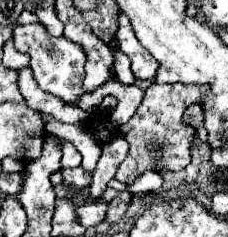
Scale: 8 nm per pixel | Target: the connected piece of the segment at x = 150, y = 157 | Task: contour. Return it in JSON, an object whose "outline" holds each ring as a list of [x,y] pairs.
{"outline":[[[163,84],[149,86],[145,90],[143,102],[127,124],[115,124],[107,112],[93,110],[89,118],[83,122],[91,136],[99,140],[99,144],[107,144],[109,140],[121,136],[129,142],[129,154],[121,162],[115,178],[125,184],[133,184],[137,176],[149,170],[181,170],[191,162],[191,142],[195,136],[195,128],[183,122],[183,114],[191,104],[203,104],[205,94],[209,92],[207,84]]]}

